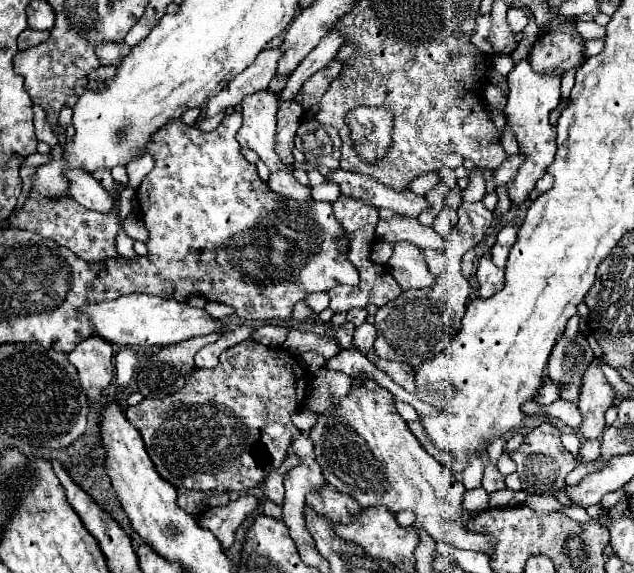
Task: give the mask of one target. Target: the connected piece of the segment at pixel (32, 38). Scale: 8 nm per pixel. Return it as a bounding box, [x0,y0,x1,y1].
[17,29,49,49]

